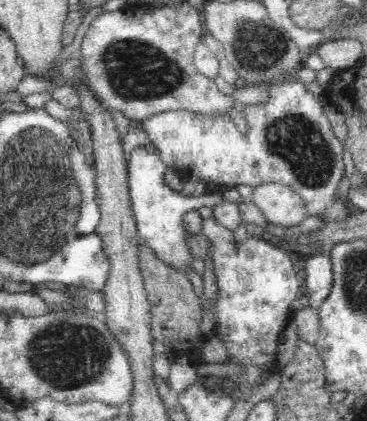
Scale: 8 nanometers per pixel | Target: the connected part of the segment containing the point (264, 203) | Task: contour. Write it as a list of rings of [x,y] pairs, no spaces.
[[[260,183],[253,189],[252,201],[265,219],[274,225],[300,225],[309,215],[304,201],[291,187],[281,183]]]

